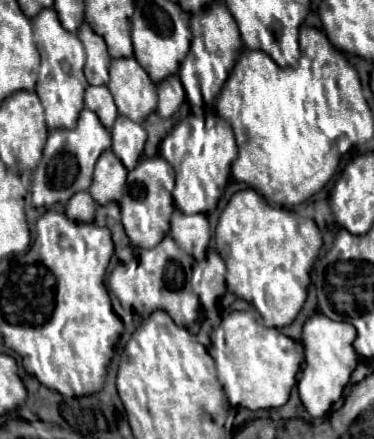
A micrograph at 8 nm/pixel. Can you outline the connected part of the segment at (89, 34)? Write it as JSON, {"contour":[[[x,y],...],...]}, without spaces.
{"contour":[[[83,22],[83,26],[77,30],[79,40],[85,46],[85,54],[87,54],[87,64],[85,64],[85,78],[89,84],[93,86],[101,86],[109,82],[109,52],[107,46],[103,42],[103,38],[99,34],[95,34],[91,30],[91,26],[87,26],[87,22]]]}

